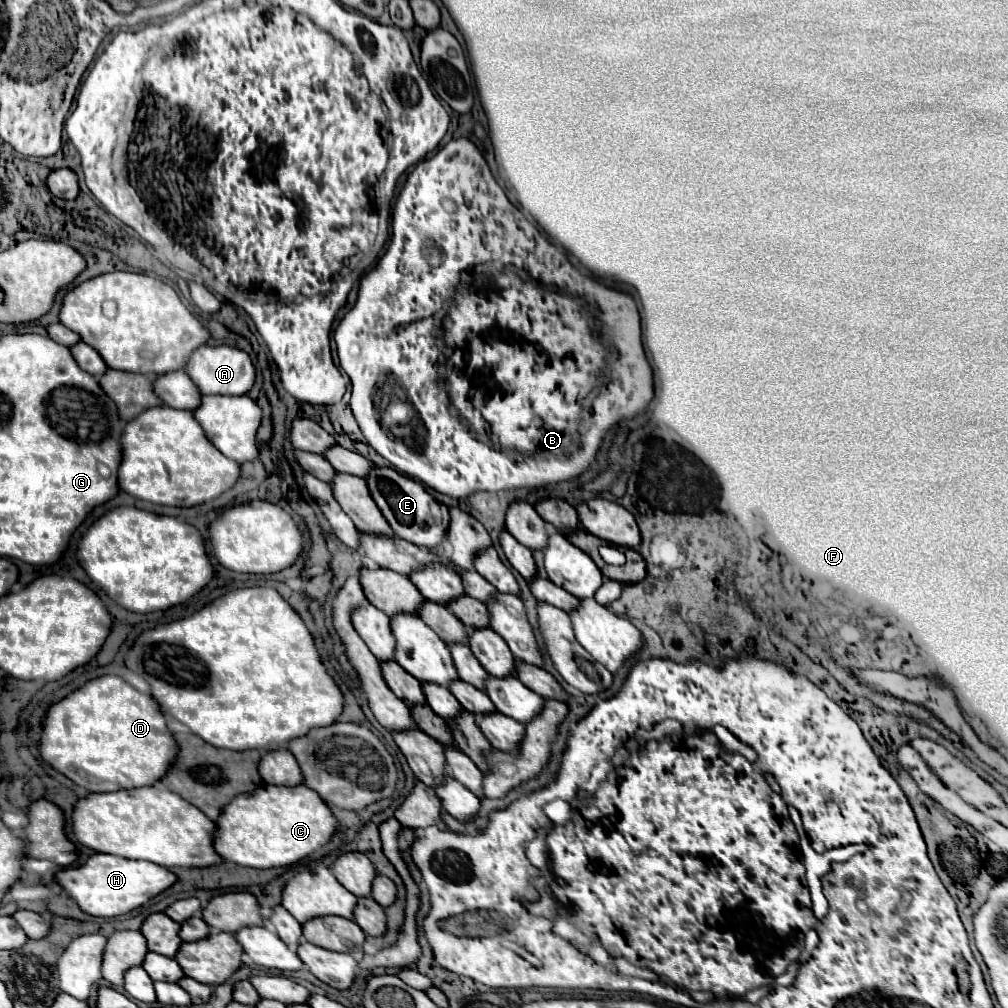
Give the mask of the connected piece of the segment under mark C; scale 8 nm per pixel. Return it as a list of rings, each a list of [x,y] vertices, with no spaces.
[[[263,785],[253,793],[237,797],[237,801],[225,809],[225,817],[217,819],[217,827],[217,853],[223,853],[221,857],[225,857],[225,861],[243,867],[269,869],[289,867],[313,855],[339,831],[339,821],[333,815],[331,805],[305,785]]]

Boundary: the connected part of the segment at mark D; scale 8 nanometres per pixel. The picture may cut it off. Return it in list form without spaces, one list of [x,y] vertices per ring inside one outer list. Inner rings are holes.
[[[103,675],[55,703],[45,719],[39,751],[47,763],[93,793],[137,789],[155,785],[177,761],[177,741],[167,727],[167,717],[149,693],[141,693],[117,675]]]

